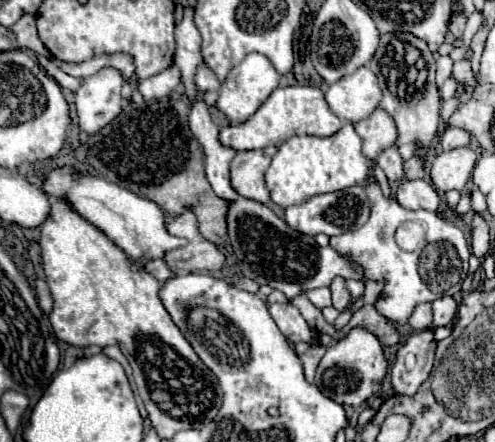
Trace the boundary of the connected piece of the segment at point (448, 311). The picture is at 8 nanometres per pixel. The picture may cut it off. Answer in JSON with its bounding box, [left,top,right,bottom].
[432,296,458,326]

